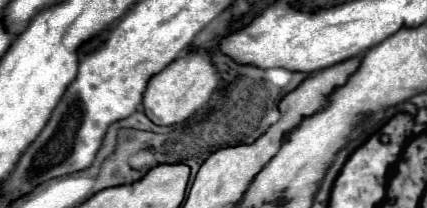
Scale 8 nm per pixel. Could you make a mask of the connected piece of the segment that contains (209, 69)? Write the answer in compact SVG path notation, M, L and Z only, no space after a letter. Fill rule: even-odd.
M199 52L185 54L183 58L177 58L173 64L169 64L165 70L161 70L159 74L155 74L149 80L147 90L143 94L143 110L155 124L167 126L167 124L183 122L195 110L199 110L201 106L207 104L209 96L217 88L217 82L219 82L219 78L207 56L201 56Z

